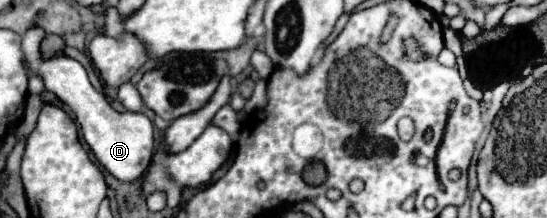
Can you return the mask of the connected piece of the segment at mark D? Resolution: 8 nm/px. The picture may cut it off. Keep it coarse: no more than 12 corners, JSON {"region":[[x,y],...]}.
{"region":[[28,28],[28,70],[76,114],[82,138],[118,180],[134,182],[154,154],[154,124],[116,112],[68,56],[42,58]]}

